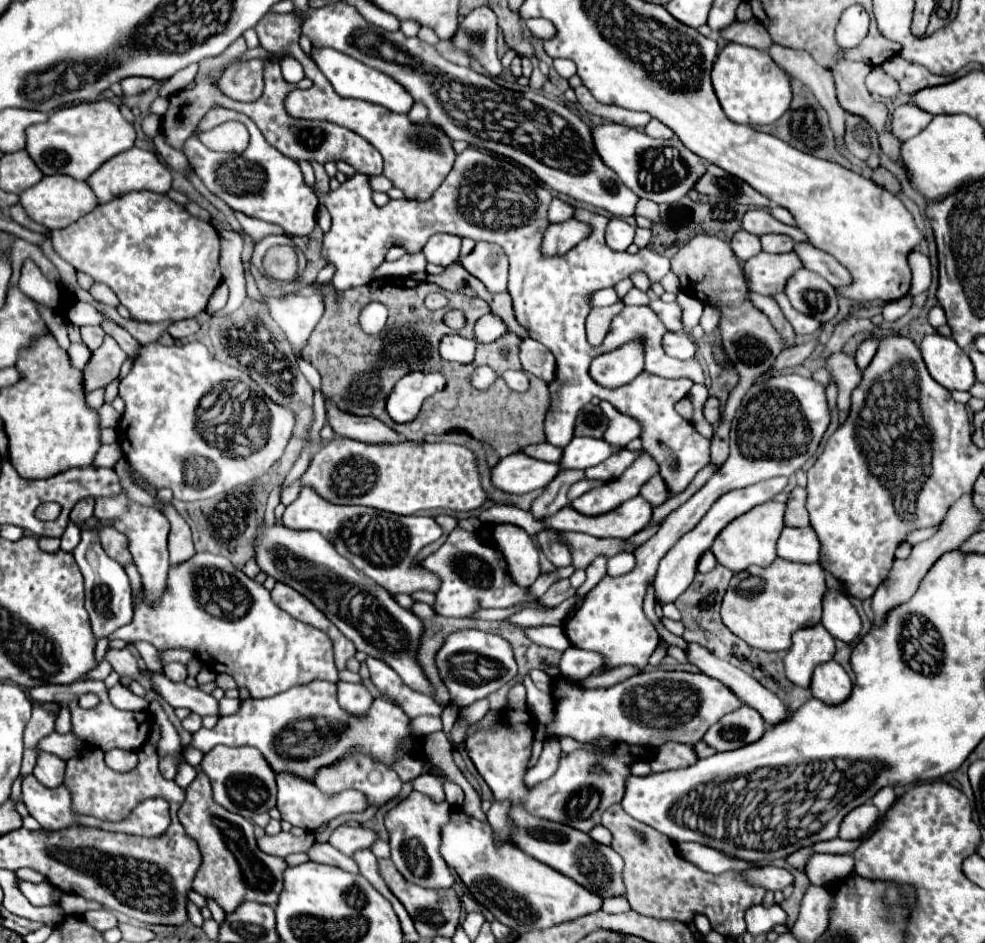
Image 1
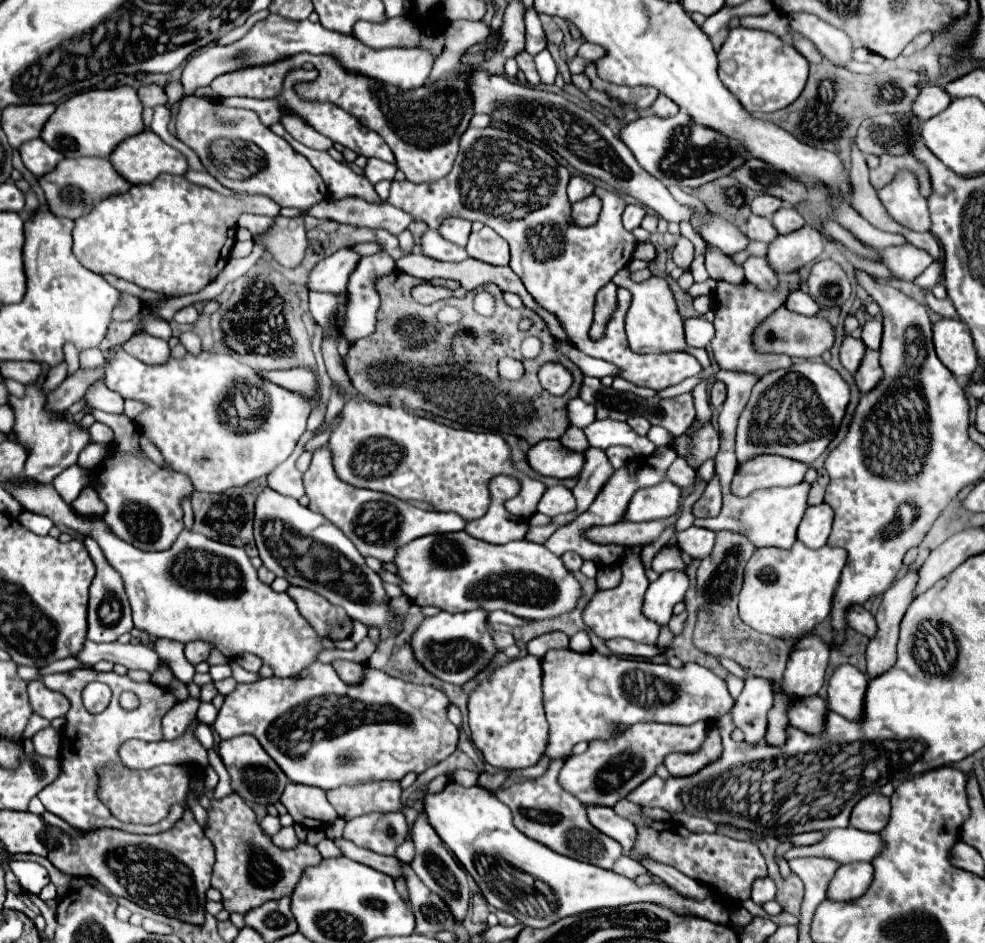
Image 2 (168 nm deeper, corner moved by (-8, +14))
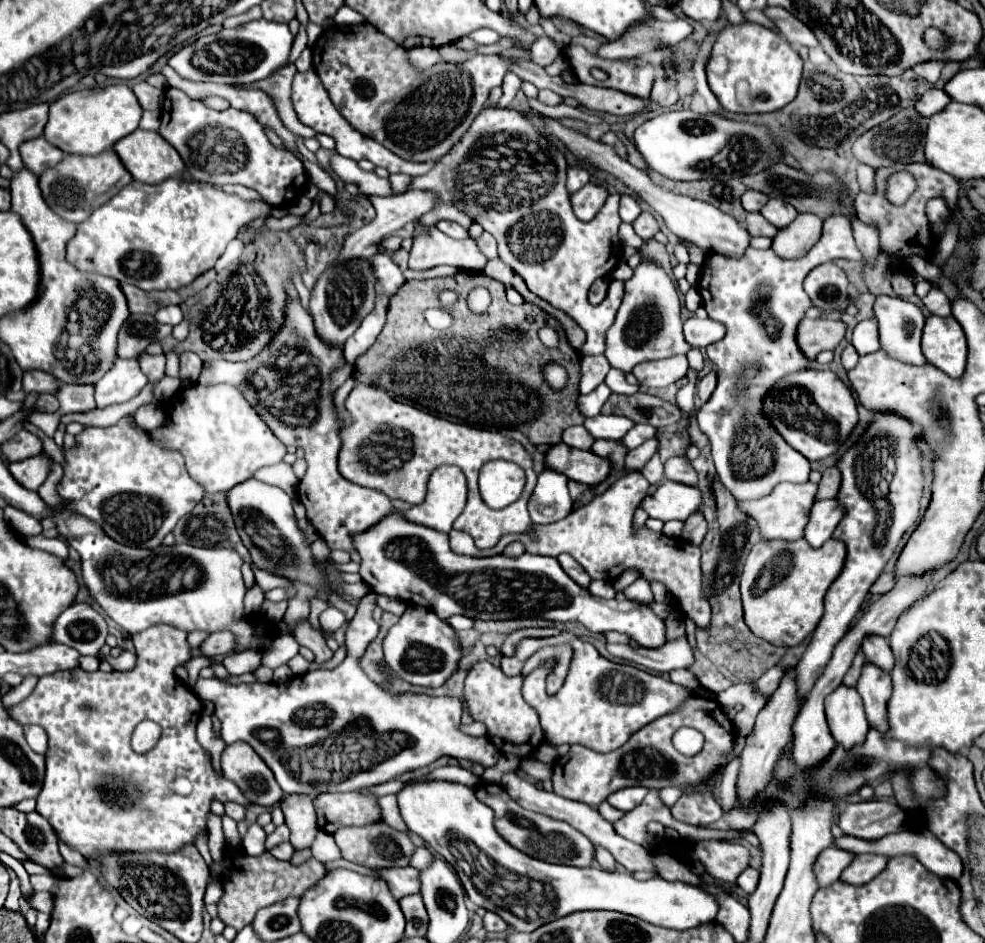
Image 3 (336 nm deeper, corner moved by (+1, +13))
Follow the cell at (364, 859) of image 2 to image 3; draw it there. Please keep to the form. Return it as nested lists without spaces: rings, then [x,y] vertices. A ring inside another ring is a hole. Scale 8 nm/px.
[[[395,867],[395,869],[373,869],[391,889],[395,899],[401,899],[411,893],[419,893],[419,871],[413,867]]]

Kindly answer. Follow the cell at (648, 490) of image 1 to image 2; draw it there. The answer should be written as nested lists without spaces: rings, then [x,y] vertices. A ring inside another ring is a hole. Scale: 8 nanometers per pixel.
[[[676,458],[668,468],[668,480],[680,488],[690,488],[694,484],[694,478],[696,478],[696,472],[684,458]]]

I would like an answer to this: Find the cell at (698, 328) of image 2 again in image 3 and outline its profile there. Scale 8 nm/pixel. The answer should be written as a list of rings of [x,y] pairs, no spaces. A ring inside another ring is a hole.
[[[697,317],[687,319],[683,323],[683,331],[685,331],[685,341],[697,349],[707,347],[709,343],[715,343],[725,335],[725,327],[709,317],[707,319],[697,319]]]

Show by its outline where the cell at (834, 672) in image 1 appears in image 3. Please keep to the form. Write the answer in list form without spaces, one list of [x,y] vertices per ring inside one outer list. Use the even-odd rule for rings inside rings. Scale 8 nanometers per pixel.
[[[839,685],[825,699],[825,713],[831,735],[845,749],[851,749],[857,743],[863,743],[869,723],[863,711],[863,701],[855,687]]]

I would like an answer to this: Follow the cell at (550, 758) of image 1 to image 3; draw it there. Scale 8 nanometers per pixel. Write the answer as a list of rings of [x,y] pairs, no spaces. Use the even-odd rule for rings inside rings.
[[[483,783],[477,787],[475,793],[477,793],[479,801],[483,801],[485,805],[489,805],[495,811],[495,829],[501,833],[501,837],[507,843],[511,843],[513,847],[517,847],[519,851],[523,851],[531,857],[539,857],[539,859],[549,861],[549,863],[591,867],[593,857],[595,857],[595,847],[583,833],[579,833],[569,823],[519,807],[517,801],[513,801],[501,785]]]

